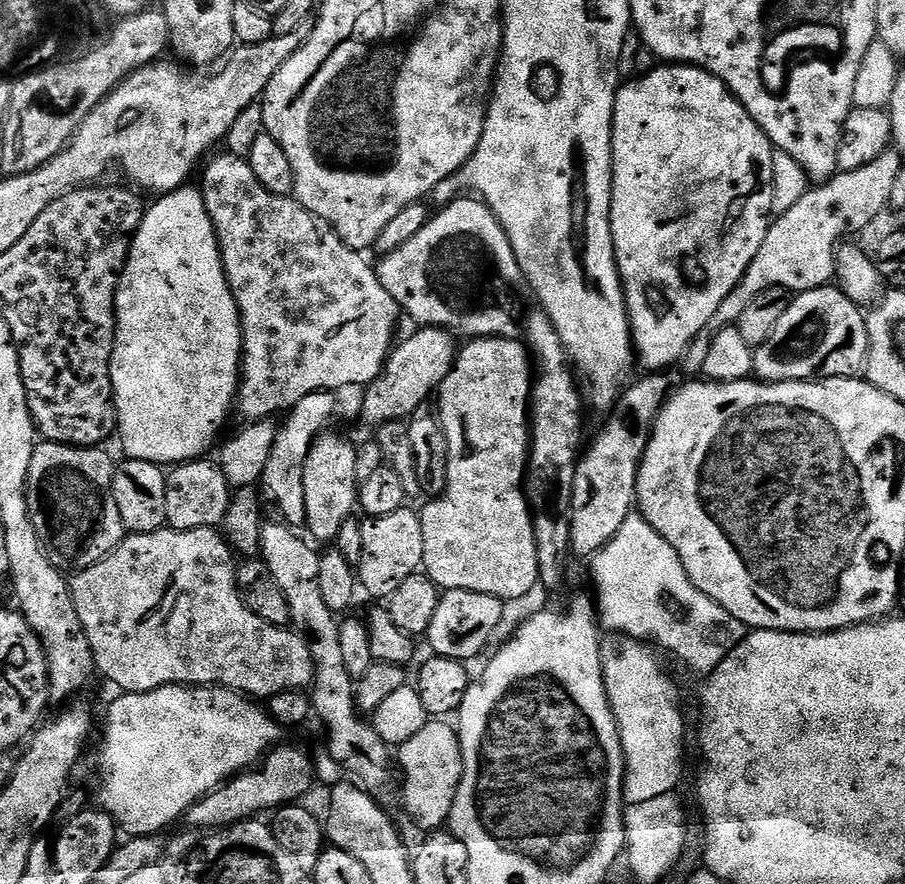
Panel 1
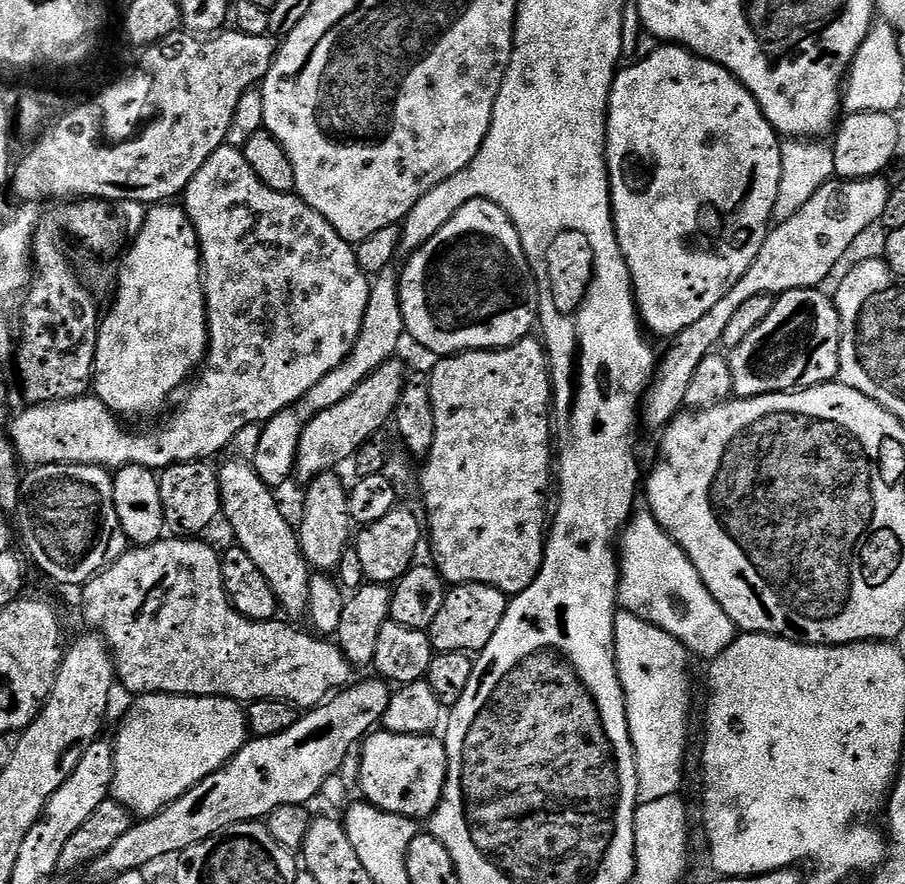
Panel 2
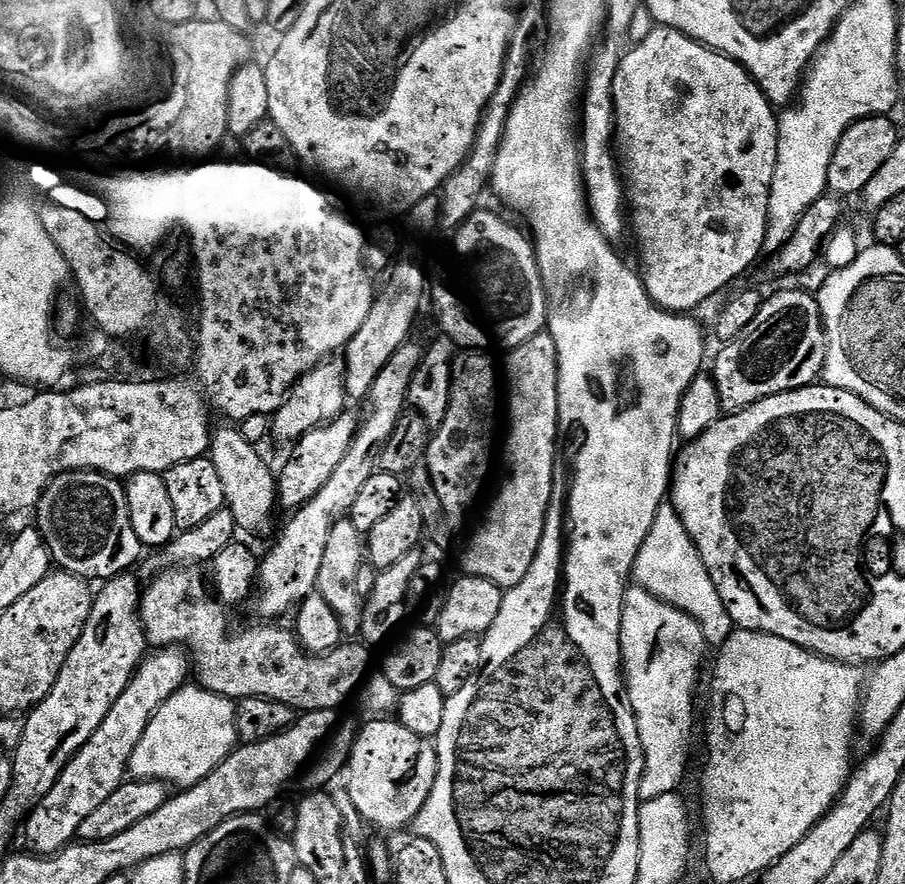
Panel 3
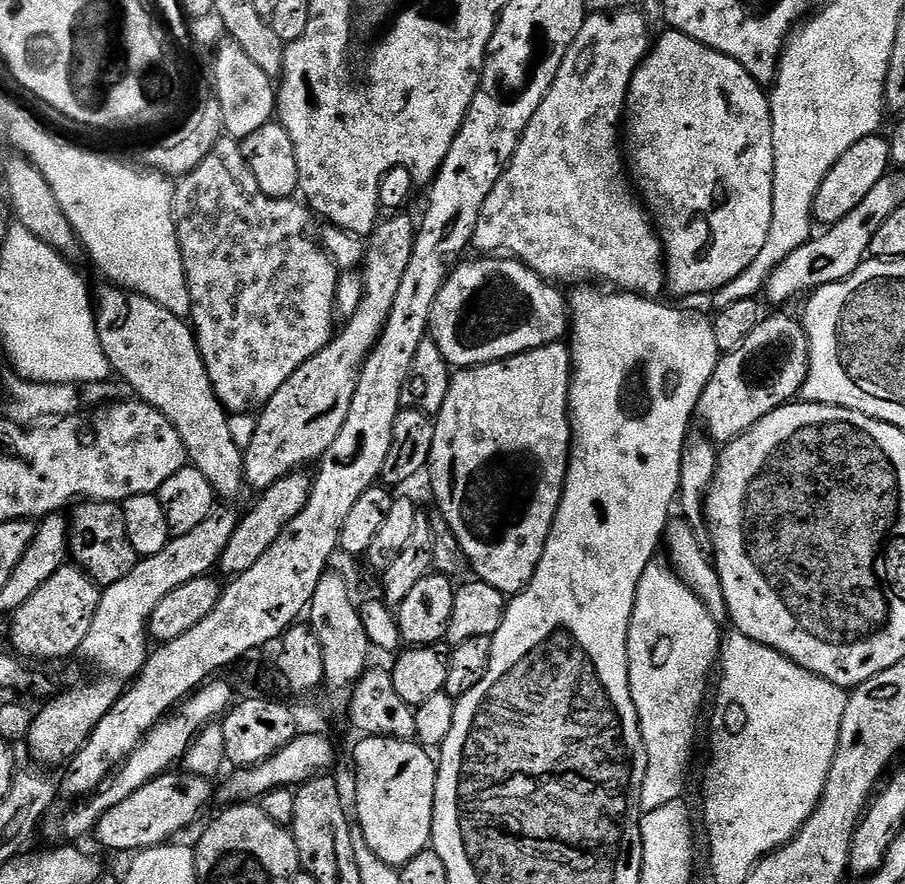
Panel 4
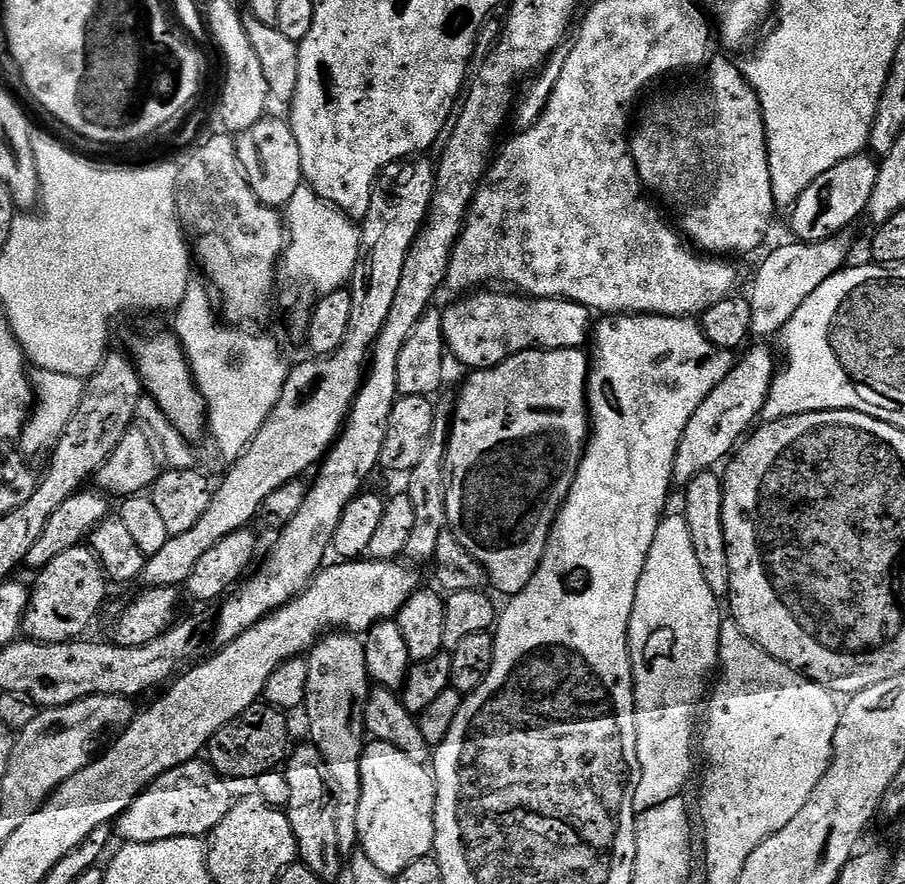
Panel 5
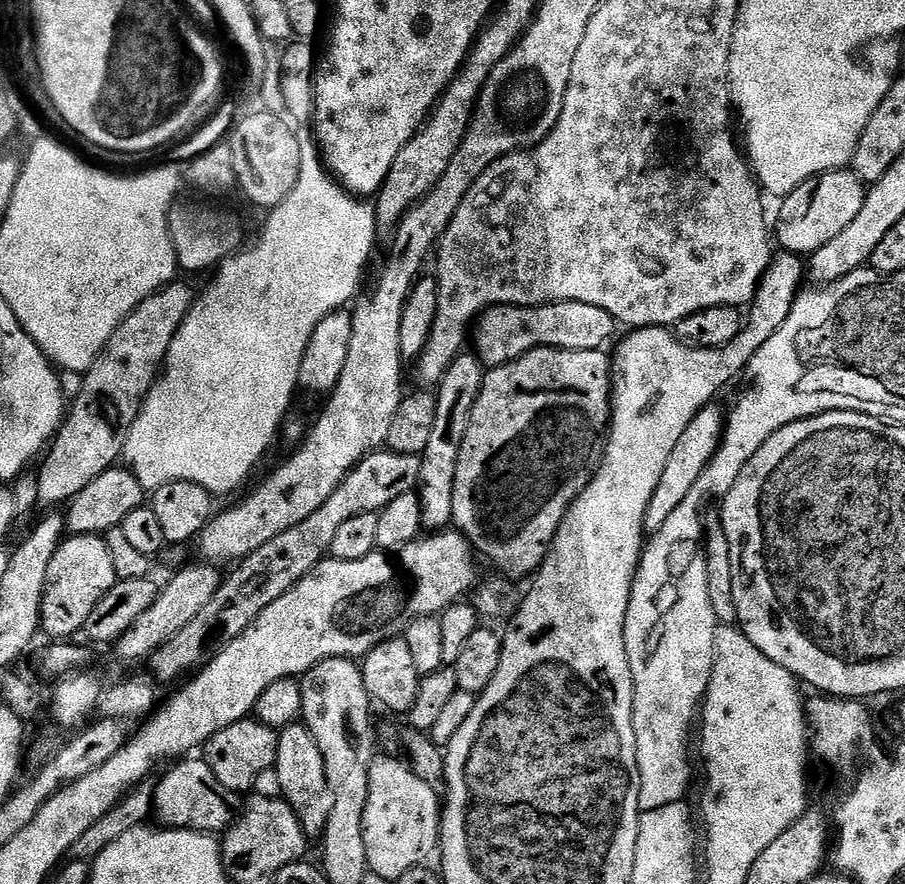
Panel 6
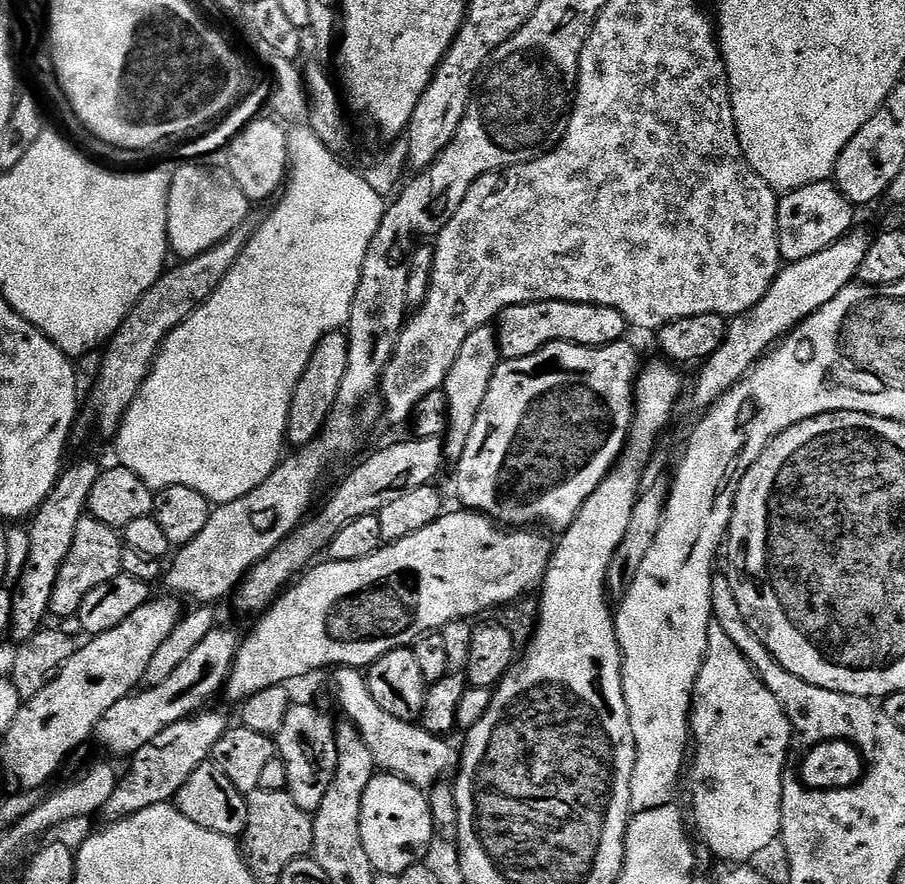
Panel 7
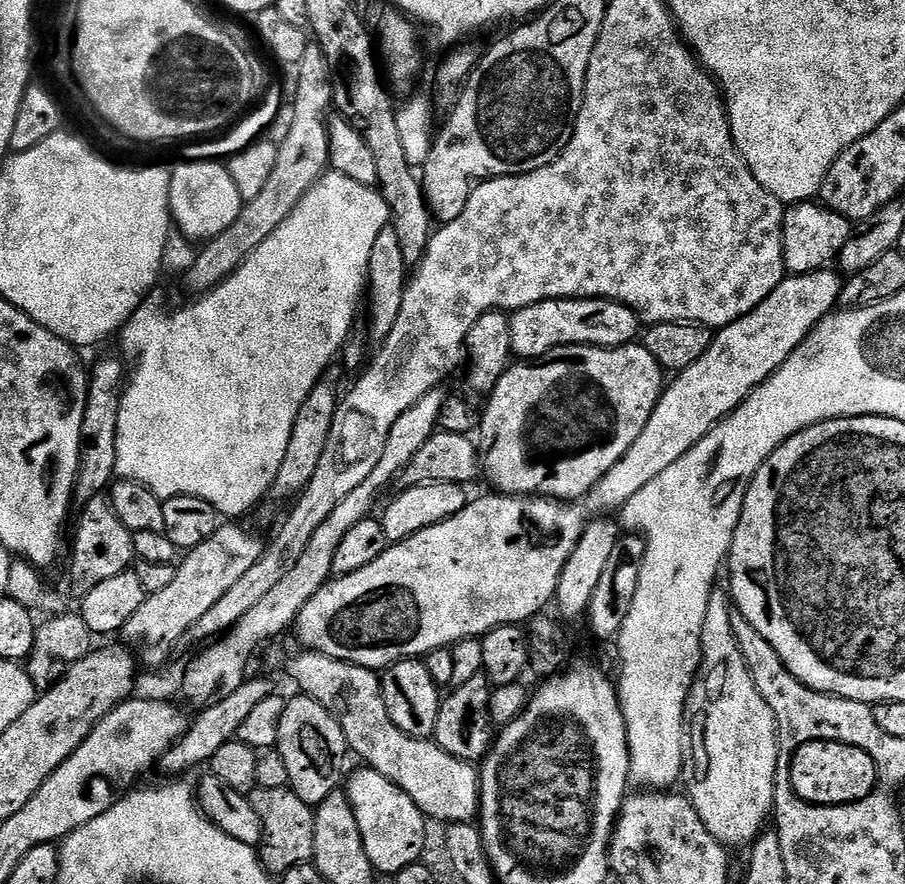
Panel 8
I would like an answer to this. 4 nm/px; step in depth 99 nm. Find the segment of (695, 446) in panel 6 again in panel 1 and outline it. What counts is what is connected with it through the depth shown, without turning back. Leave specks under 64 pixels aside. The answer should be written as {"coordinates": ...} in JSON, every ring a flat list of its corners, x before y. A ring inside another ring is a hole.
{"coordinates":[[836,286,812,288,793,295,786,314,770,330,770,338,752,353,755,379,765,384,852,376,865,367,868,358,868,321,861,305,855,304]]}

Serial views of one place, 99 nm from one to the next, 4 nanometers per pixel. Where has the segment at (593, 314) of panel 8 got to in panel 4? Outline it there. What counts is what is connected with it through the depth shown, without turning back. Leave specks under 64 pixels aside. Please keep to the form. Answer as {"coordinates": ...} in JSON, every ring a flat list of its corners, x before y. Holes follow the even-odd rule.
{"coordinates":[[484,254,479,258,480,260,468,260,456,265,448,274,448,279,444,281,444,285,438,290,438,298,436,299,435,311,448,312,453,308,454,311,449,316,440,316,440,314,433,315,430,321,430,338,438,346,438,350,442,350,442,354,448,361,456,362,456,360,464,360,460,362,467,362,469,365,475,366,478,364,492,364,495,360,505,360,511,356,517,356,522,354,526,350,534,350,538,346,546,346,547,344,555,344,563,341,570,332,570,304,564,296,559,287,553,286,549,281,543,280,534,270,530,270,521,260,514,260,511,258,505,258,500,254]]}

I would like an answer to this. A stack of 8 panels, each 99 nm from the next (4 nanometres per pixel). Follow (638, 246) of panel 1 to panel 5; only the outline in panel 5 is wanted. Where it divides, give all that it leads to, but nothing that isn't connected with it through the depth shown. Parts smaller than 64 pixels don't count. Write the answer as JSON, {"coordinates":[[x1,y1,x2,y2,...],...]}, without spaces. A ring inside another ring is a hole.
{"coordinates":[[716,58,707,65,704,74,704,85,697,92,680,92,677,96,672,96,669,100,662,101,645,118,644,125,637,132,635,129,631,133,630,147,632,157,640,175,640,182,644,185,645,189,652,191,653,188,666,203,673,204,676,207,676,212,680,215,680,224,678,223,679,231,686,237,689,245,695,246,704,254,752,252,767,238,768,231,772,228,772,215,777,215,778,212,776,203,774,202,774,190,770,182,770,162,768,161,768,143,766,142,766,130,764,129,764,119,762,118,762,106,758,102,755,90,752,89,750,82,744,77,739,63,731,64,728,60,719,60,719,58]]}

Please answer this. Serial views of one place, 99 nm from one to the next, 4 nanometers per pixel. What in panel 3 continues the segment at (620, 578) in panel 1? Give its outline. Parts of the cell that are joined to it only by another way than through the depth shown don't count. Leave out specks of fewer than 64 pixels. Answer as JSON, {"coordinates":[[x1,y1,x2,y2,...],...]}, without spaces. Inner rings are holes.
{"coordinates":[[671,502,661,504,658,514,654,514,654,526,650,526,650,534,646,534,646,542,642,544,636,559,634,580,654,598,692,618,709,645,719,646,730,638,734,625,718,594,718,586,714,586,714,578,710,578,706,562,702,562,690,534,686,534,686,526,682,526,682,518]]}

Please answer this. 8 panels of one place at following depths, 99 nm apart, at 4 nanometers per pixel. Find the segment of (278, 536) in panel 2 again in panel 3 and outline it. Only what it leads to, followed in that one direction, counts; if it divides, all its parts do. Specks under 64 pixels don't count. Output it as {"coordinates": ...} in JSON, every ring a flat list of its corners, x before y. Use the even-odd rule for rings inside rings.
{"coordinates":[[224,426,220,433,210,440,210,459,222,484,222,494,226,511,236,523,237,529,244,532,260,532,264,528,264,515,274,504,277,477,260,461,260,456,235,432,235,427]]}

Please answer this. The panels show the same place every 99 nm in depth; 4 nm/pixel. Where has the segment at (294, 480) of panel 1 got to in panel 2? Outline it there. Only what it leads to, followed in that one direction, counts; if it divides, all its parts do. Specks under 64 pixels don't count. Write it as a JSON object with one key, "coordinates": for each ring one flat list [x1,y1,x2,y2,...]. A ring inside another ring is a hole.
{"coordinates":[[395,267,382,270,379,276,371,281,372,293,366,308,366,318,362,320,362,330,347,358,318,386,314,386,296,404,291,404,286,410,274,414,262,425,258,438,258,450,250,457,252,469,266,482,266,486,273,490,280,487,289,479,293,479,296,470,296,455,298,442,304,433,304,427,309,424,322,410,330,410,330,406,338,406,342,398,346,398,356,387,366,379,371,372,397,355,400,348,400,339,405,339,404,319,400,305,400,274]]}

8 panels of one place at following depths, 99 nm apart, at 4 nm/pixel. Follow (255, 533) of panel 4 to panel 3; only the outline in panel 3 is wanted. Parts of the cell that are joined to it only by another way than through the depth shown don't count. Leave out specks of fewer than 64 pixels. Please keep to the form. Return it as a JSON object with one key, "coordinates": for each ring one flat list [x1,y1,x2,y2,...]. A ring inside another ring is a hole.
{"coordinates":[[348,415,337,416,323,428,315,428,310,434,306,434,301,440,291,445,292,453,289,454,284,469,278,472,274,495,278,504,288,508,287,510,301,508,303,504,309,504,316,497,318,490,322,490,326,482,330,482,330,474,334,474,334,470,338,468,338,462,342,462,350,442,356,436,357,417]]}

